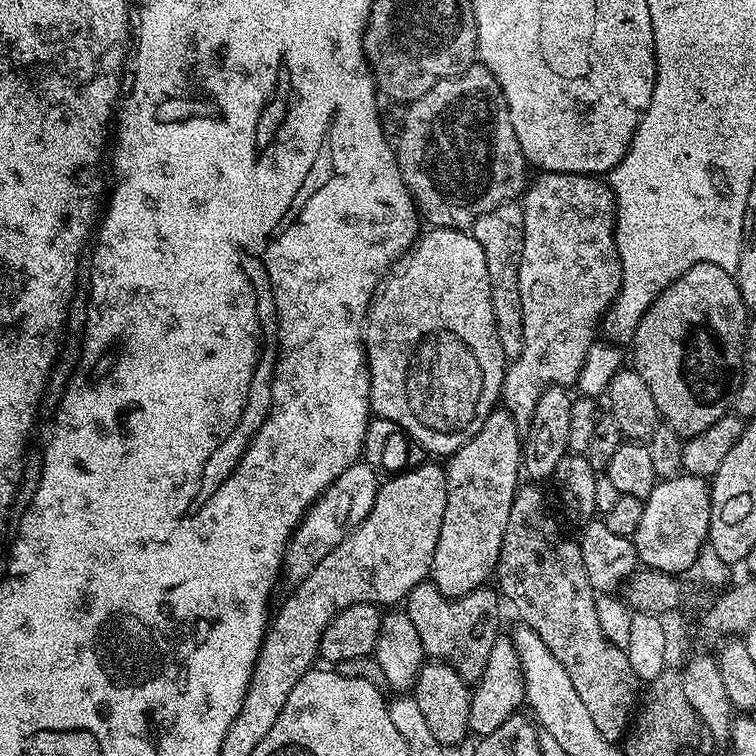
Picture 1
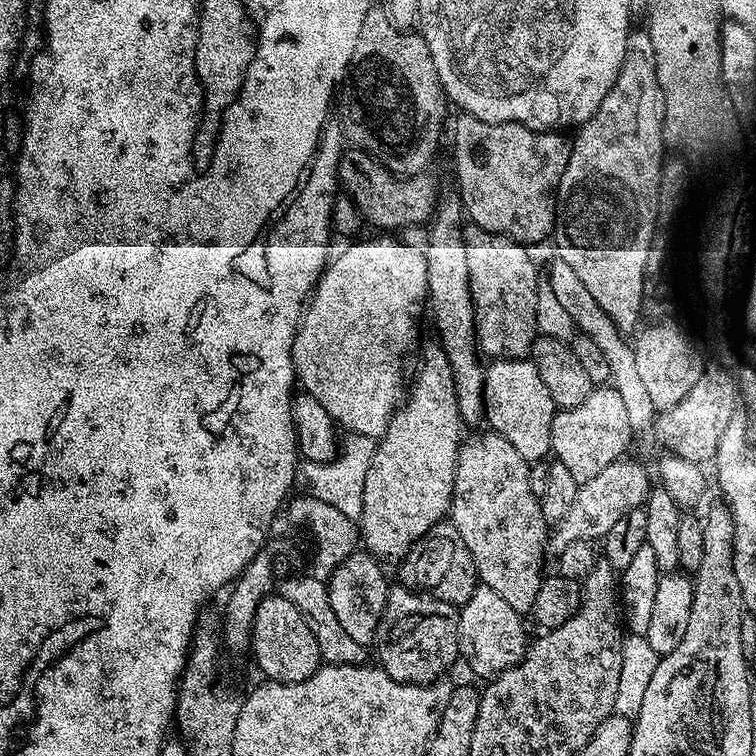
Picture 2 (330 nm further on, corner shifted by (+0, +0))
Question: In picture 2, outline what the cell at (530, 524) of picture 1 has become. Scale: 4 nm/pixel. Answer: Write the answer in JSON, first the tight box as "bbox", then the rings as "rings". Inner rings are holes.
{"bbox":[450,434,550,614],"rings":[[[495,434],[480,436],[477,440],[465,439],[456,453],[456,473],[452,491],[450,522],[458,530],[460,541],[474,558],[476,575],[480,584],[490,586],[509,606],[521,614],[531,613],[534,598],[538,598],[540,582],[545,575],[544,556],[548,546],[550,526],[540,509],[540,497],[530,486],[530,464],[506,442]]]}

